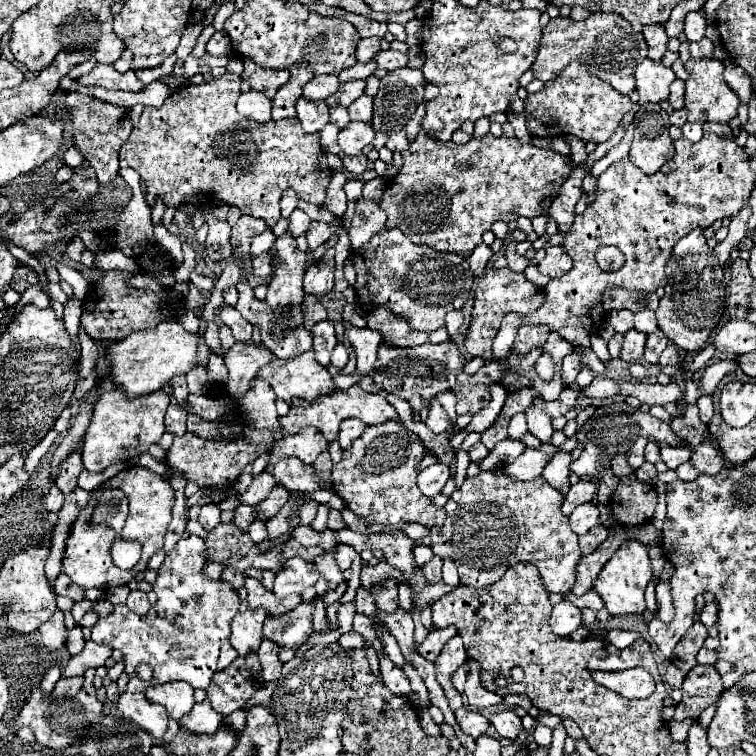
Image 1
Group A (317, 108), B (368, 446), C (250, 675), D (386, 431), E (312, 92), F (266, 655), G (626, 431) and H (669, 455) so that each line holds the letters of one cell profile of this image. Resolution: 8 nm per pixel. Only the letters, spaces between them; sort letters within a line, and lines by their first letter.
A
B D
C
E
F
G
H

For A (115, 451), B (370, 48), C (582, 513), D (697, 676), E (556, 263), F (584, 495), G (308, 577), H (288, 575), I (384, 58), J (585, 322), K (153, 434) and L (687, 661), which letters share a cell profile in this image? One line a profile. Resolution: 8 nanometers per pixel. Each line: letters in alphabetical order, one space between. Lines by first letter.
A K
B
C
D
E
F
G H
I
J
L

